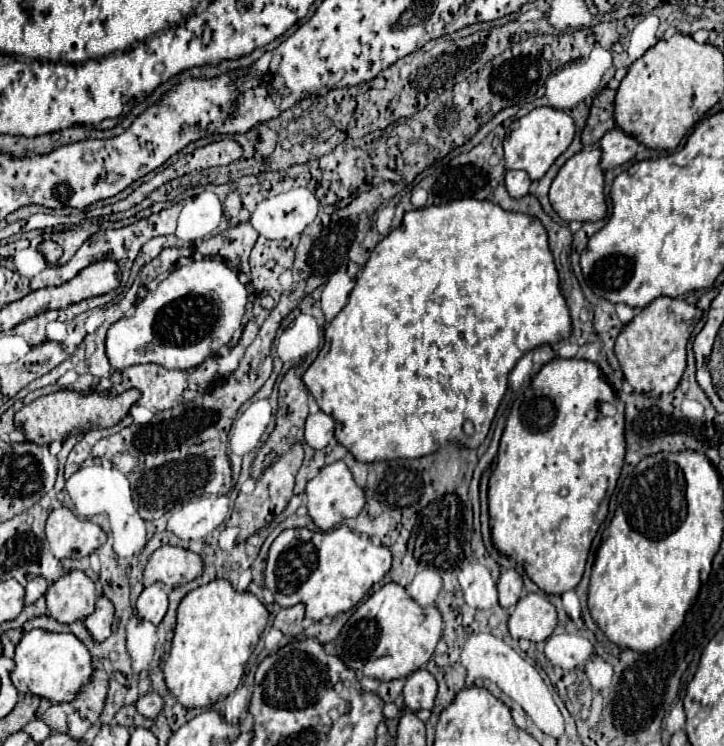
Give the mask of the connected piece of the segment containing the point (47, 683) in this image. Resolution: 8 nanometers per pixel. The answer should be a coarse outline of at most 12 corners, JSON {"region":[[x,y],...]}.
{"region":[[33,629],[15,649],[11,681],[51,703],[93,677],[73,633]]}

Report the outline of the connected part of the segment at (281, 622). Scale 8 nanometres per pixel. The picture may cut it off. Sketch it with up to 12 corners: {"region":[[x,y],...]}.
{"region":[[305,605],[281,609],[273,621],[289,637],[303,633]]}

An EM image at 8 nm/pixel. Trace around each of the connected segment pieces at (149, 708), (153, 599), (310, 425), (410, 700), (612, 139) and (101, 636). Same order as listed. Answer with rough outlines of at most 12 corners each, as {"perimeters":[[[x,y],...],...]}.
{"perimeters":[[[155,691],[135,703],[141,715],[155,719],[163,711],[163,699]],[[159,581],[143,589],[137,613],[159,625],[169,605],[167,587]],[[323,411],[307,417],[305,441],[325,449],[333,439],[335,419]],[[425,667],[407,677],[405,705],[433,709],[437,681]],[[619,127],[599,145],[603,169],[629,163],[639,143]],[[99,597],[83,623],[95,641],[111,635],[115,609]]]}

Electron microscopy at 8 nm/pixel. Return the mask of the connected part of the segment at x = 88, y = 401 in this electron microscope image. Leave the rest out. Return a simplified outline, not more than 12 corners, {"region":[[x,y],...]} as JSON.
{"region":[[57,391],[15,413],[37,445],[117,425],[139,391]]}

